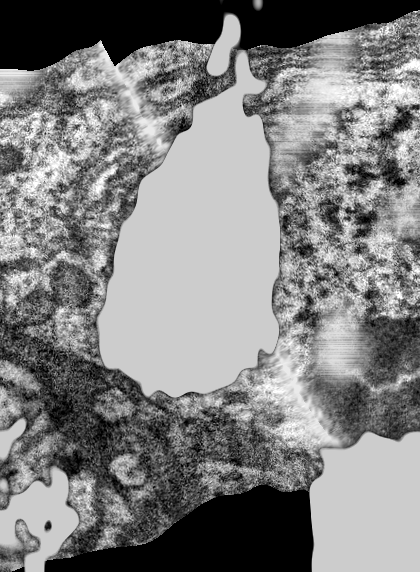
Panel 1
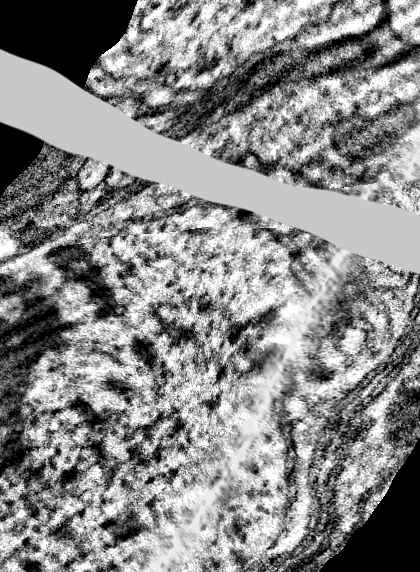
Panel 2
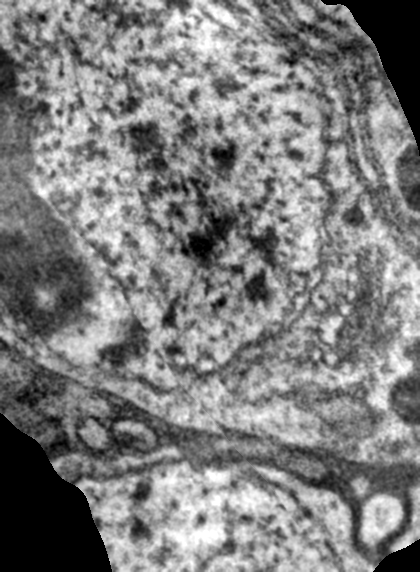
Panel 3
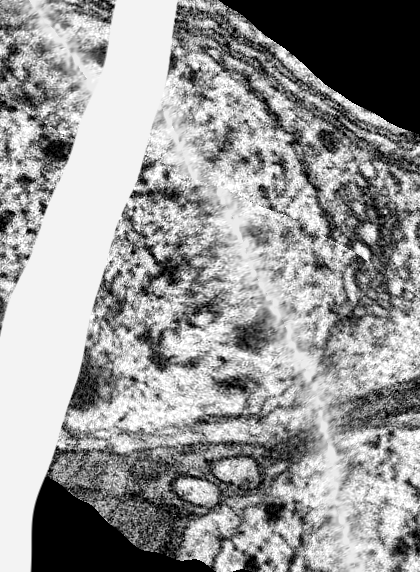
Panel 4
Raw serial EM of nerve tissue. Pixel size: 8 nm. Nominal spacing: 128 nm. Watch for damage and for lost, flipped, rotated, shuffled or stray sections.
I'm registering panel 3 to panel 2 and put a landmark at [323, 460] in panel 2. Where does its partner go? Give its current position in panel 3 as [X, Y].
[358, 136]

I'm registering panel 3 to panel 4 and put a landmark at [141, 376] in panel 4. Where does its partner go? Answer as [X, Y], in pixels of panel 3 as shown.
[109, 313]

